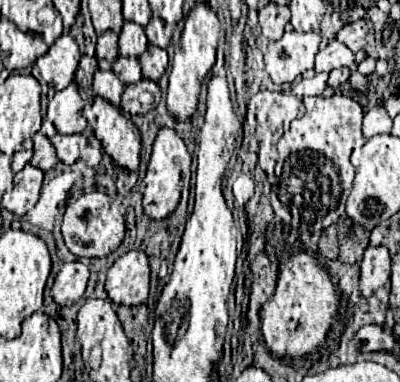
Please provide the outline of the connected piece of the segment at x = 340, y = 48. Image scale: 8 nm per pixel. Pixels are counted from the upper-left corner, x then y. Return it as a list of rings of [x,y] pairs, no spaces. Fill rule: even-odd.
[[[334,39],[316,55],[316,73],[320,71],[328,73],[340,65],[348,65],[352,71],[356,71],[354,53],[350,49],[344,49],[344,45]]]

